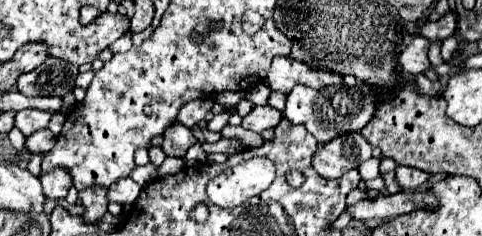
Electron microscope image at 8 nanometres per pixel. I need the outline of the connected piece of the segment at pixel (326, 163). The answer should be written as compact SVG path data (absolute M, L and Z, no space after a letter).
M352 132L320 146L312 158L312 166L324 178L338 178L368 158L372 158L370 144L362 134Z

